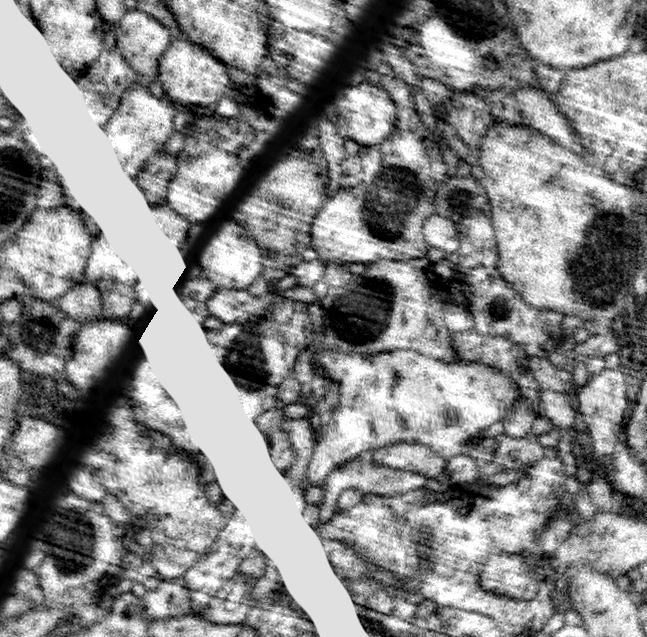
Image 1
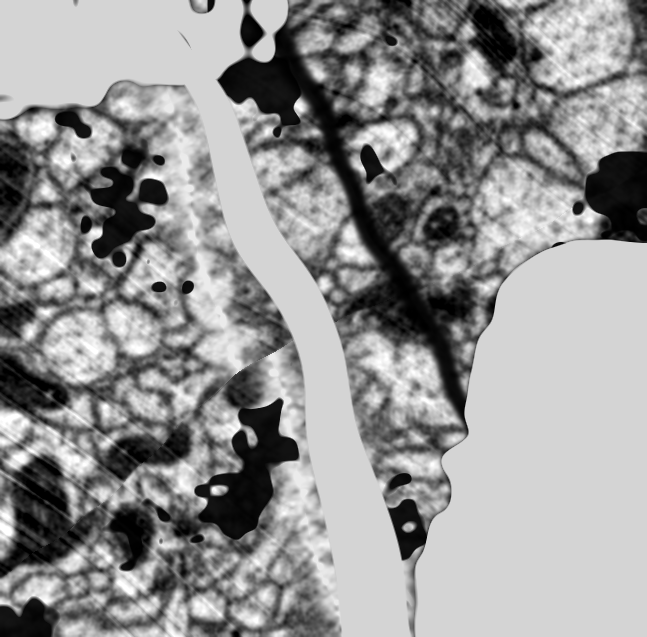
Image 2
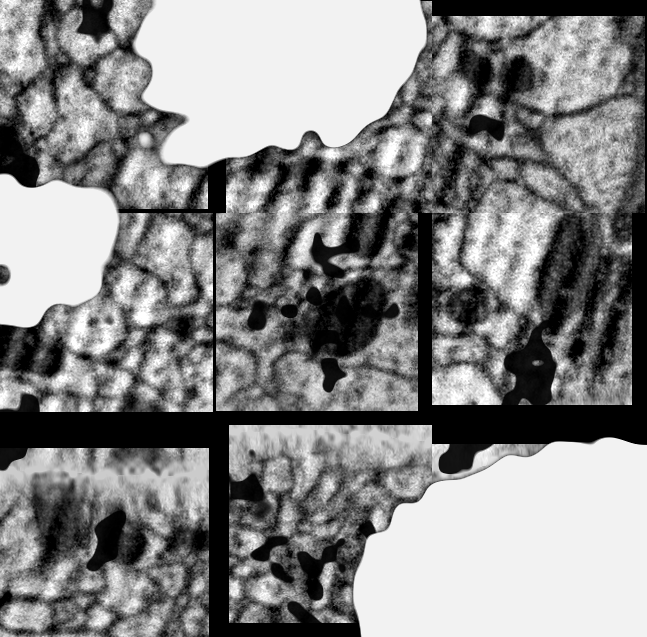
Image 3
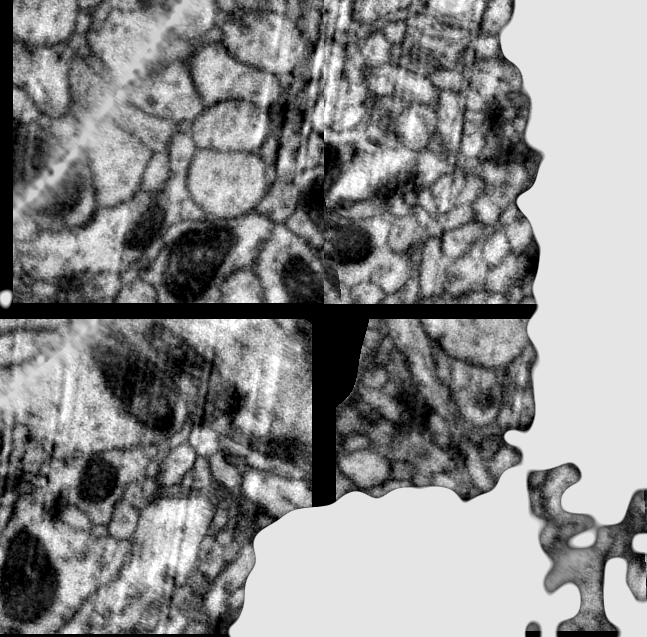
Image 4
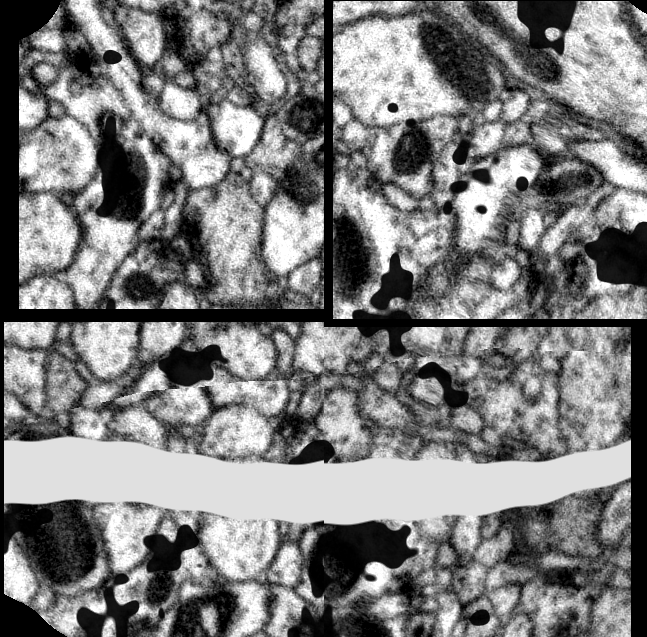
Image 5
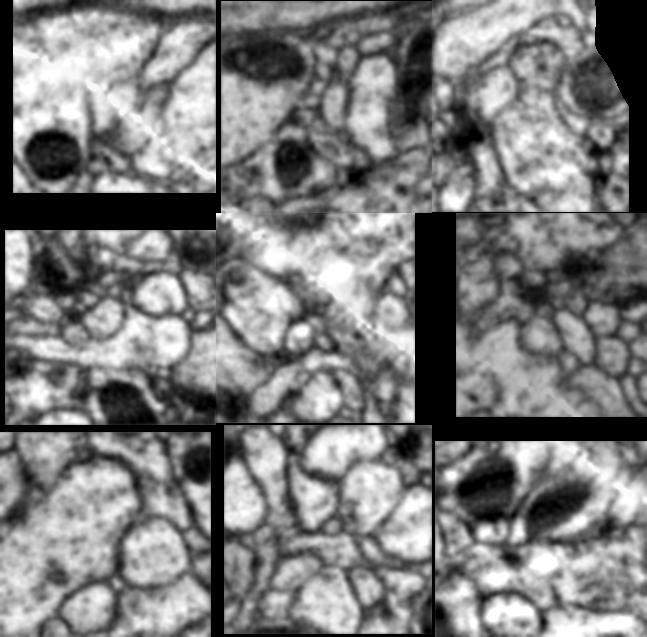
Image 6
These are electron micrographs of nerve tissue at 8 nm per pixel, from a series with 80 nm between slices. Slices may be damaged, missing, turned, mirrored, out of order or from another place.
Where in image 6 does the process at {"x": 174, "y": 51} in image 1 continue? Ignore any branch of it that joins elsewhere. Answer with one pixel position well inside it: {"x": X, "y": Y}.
{"x": 154, "y": 552}

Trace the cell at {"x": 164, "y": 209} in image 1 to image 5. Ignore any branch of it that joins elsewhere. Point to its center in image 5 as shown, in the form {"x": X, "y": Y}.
{"x": 181, "y": 399}

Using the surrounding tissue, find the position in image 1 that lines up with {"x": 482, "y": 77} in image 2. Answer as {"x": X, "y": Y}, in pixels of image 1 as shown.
{"x": 453, "y": 52}

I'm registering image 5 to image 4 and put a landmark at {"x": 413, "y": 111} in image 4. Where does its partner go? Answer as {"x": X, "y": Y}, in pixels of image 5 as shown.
{"x": 427, "y": 443}

